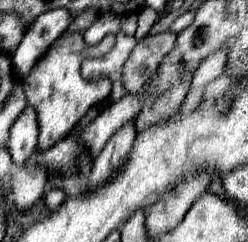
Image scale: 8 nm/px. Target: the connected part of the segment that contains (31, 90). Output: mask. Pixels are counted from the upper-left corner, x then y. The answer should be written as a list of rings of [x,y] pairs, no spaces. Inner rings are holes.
[[[64,34],[50,46],[50,50],[40,58],[34,70],[24,78],[24,94],[28,104],[38,114],[40,136],[38,136],[38,150],[52,148],[60,138],[70,134],[76,122],[88,112],[88,108],[100,104],[112,90],[108,78],[98,80],[84,80],[80,74],[80,64],[86,58],[104,56],[114,46],[114,34],[108,34],[100,44],[86,46],[82,34]]]

